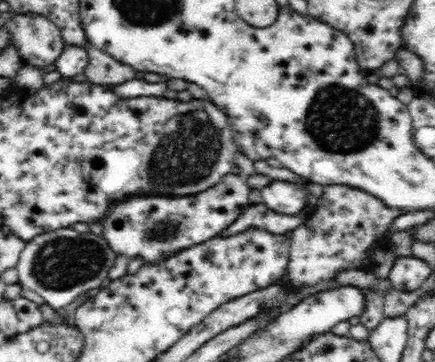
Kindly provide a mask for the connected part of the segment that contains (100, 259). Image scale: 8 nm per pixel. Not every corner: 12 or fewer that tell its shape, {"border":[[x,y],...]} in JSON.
{"border":[[43,232],[18,283],[59,311],[100,288],[116,257],[102,234]]}

